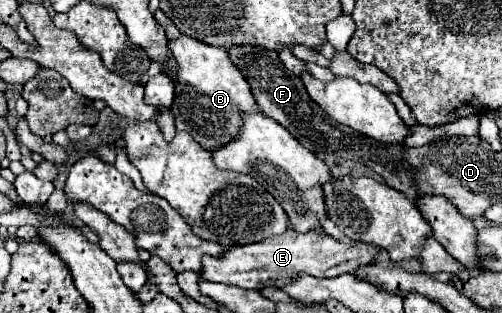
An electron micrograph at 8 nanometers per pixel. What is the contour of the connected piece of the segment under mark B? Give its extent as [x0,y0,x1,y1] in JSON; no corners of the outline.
[168,36,260,150]

